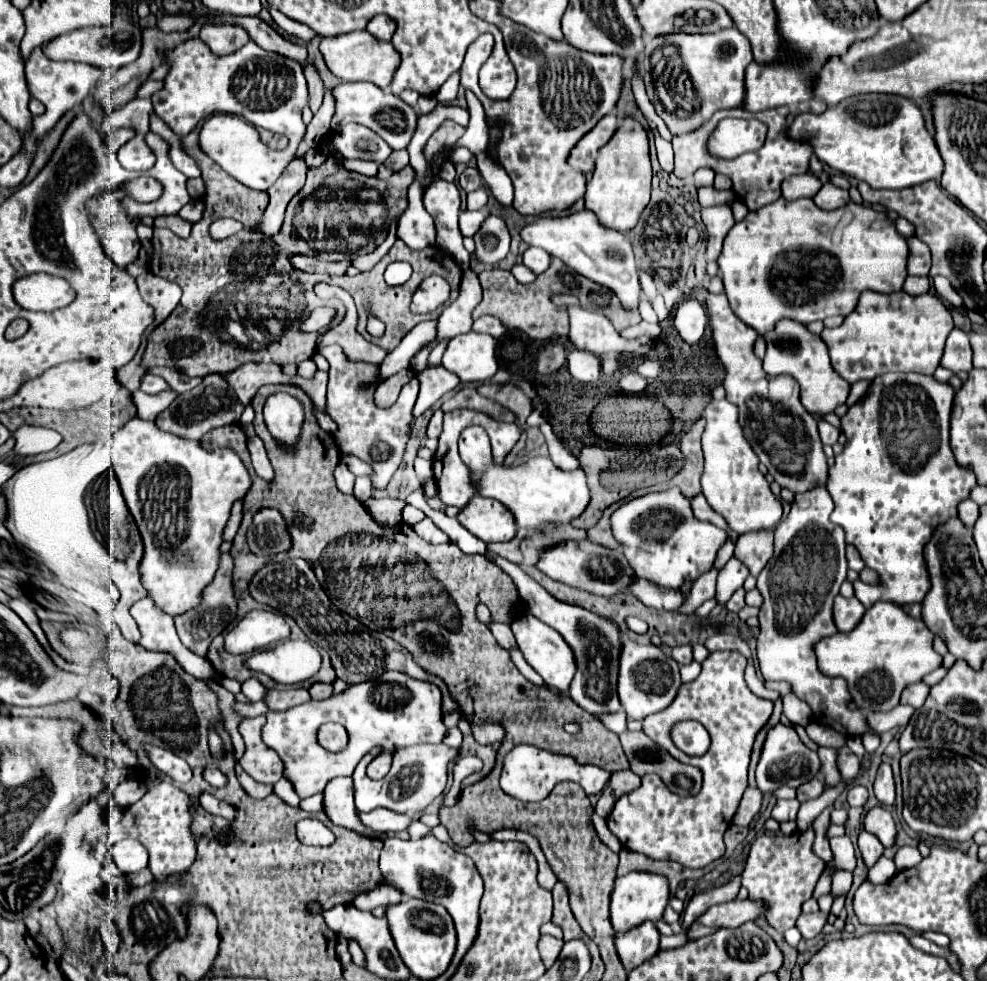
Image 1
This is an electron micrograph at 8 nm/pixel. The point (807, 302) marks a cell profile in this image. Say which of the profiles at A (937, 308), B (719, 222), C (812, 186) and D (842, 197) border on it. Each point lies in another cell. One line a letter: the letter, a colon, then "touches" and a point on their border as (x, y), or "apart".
A: touches (874, 292)
B: touches (723, 241)
C: touches (797, 198)
D: touches (829, 209)

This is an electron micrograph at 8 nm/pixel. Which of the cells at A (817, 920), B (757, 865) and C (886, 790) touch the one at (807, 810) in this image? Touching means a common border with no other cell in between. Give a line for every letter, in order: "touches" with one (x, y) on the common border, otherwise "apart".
A: apart
B: touches (804, 830)
C: apart

